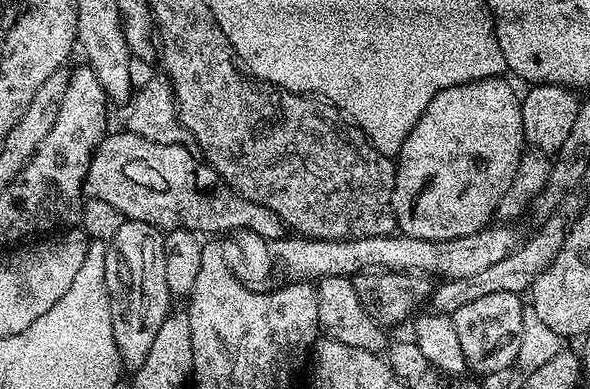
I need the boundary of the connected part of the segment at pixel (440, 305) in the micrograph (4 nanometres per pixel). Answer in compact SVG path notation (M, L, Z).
M559 214L551 215L537 229L535 237L526 240L515 249L505 260L499 260L490 268L474 273L469 277L451 278L436 285L429 299L432 313L453 316L457 308L464 307L470 302L484 301L488 297L501 295L513 296L515 292L523 293L530 289L536 276L538 276L556 257L567 235L568 219Z

